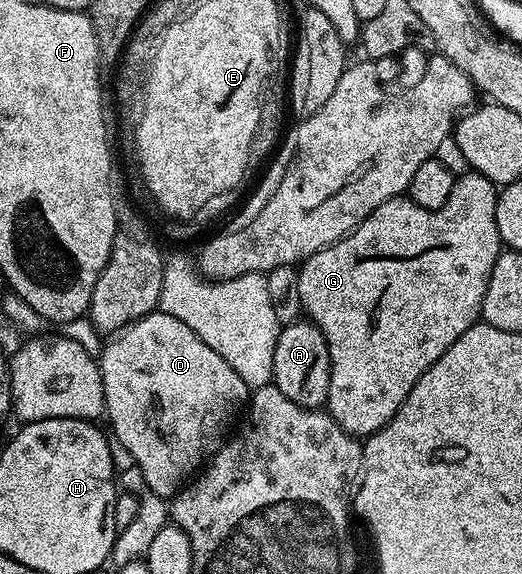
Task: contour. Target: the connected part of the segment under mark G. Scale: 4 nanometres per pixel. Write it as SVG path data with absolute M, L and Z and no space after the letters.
M468 170L467 175L460 174L453 185L453 193L449 193L449 201L441 205L441 209L430 211L417 205L409 197L396 197L385 201L367 219L362 219L344 239L338 239L333 245L323 247L317 253L304 259L299 272L299 292L301 305L306 318L316 323L329 345L331 358L331 380L327 394L326 410L331 418L341 425L349 434L356 437L366 437L379 431L388 421L395 416L397 409L409 397L413 385L424 375L429 368L461 337L461 333L469 330L474 323L480 322L485 301L485 289L489 285L489 273L493 273L493 265L497 261L501 244L497 233L497 194L496 184L490 183L484 175L479 175L473 170Z

